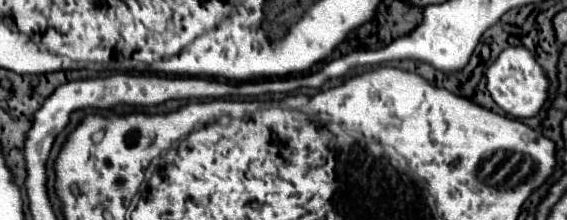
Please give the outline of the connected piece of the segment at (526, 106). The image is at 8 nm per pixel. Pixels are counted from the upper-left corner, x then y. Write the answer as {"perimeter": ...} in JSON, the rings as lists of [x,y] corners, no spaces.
{"perimeter":[[[507,48],[487,70],[487,90],[495,104],[509,116],[529,118],[539,112],[547,100],[547,78],[527,48]]]}

